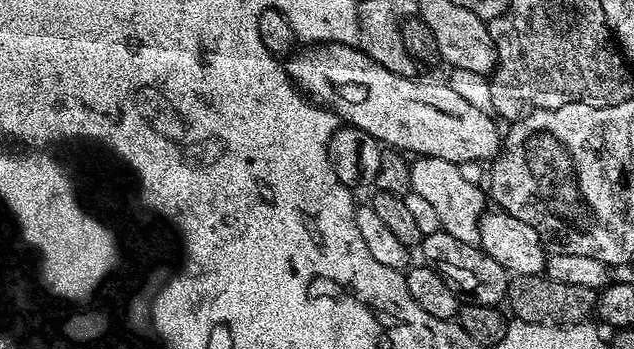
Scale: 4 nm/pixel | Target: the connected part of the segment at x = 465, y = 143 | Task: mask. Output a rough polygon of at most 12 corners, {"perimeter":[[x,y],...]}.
{"perimeter":[[352,45],[290,56],[289,80],[382,146],[496,158],[486,110]]}

